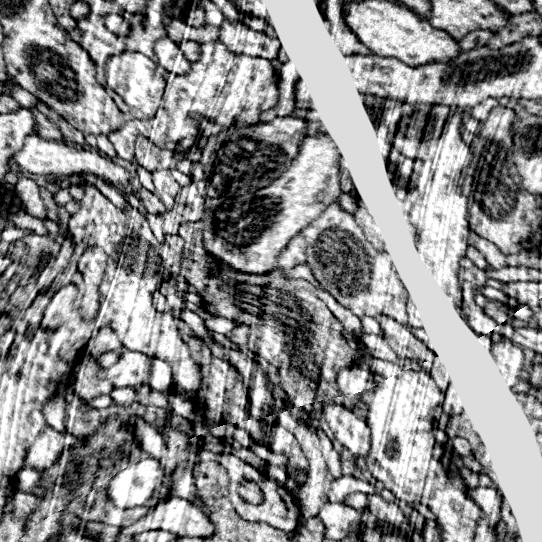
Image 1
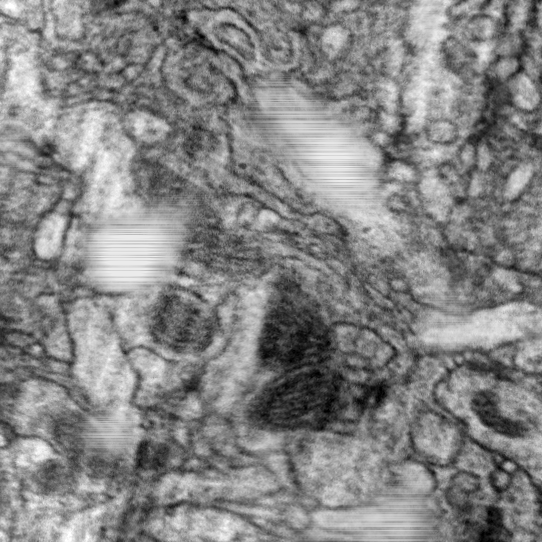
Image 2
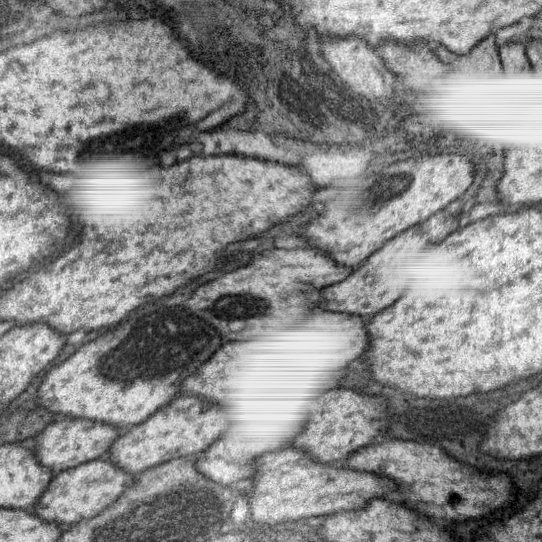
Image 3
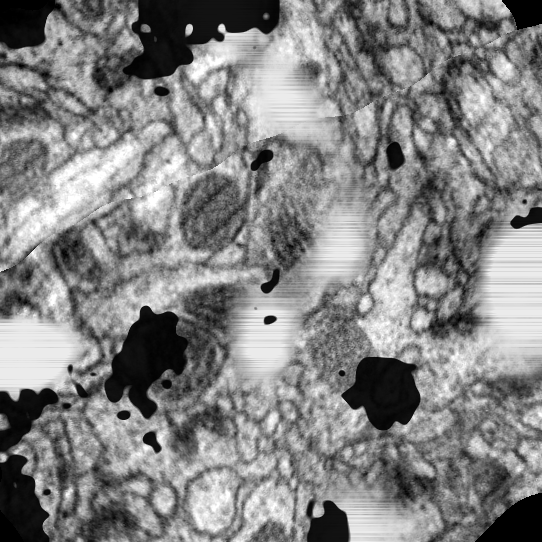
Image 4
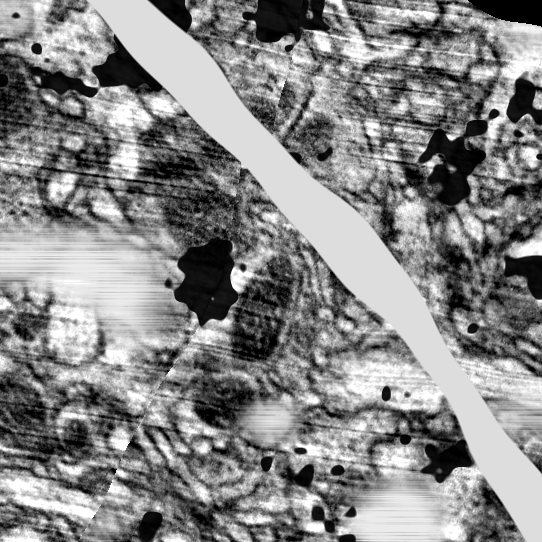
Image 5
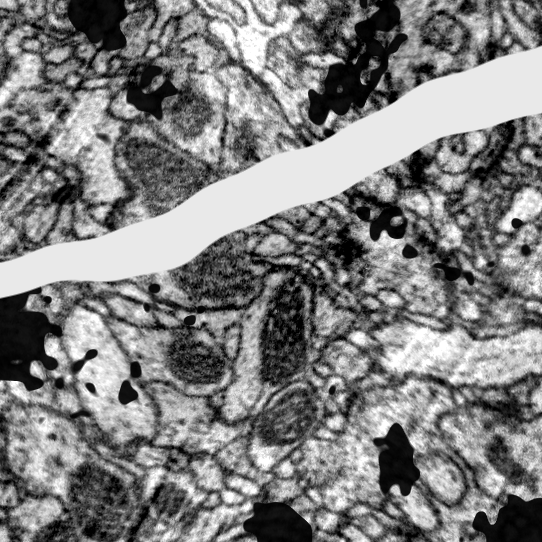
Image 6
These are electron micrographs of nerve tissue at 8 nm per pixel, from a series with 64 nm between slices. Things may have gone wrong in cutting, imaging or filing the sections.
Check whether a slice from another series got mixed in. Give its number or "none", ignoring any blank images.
3

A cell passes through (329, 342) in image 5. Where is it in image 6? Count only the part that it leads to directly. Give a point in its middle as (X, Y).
(329, 321)

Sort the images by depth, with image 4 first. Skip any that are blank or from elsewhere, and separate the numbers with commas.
4, 1, 2, 6, 5

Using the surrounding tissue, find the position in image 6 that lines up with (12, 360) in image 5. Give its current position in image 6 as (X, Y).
(76, 453)

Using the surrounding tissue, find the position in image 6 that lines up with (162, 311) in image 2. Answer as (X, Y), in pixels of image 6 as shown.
(178, 348)

